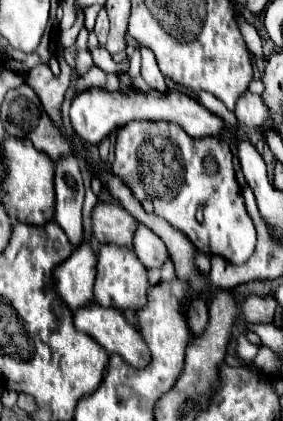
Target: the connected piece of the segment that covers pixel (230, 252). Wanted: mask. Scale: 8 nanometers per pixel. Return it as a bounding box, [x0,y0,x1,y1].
[112,120,256,264]

